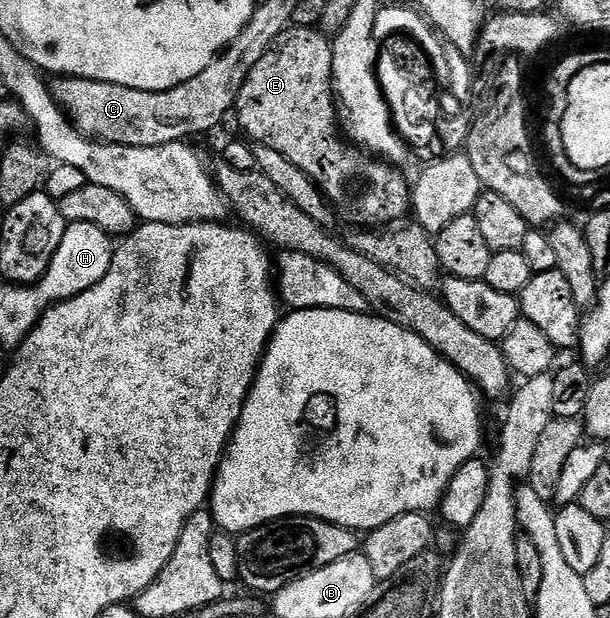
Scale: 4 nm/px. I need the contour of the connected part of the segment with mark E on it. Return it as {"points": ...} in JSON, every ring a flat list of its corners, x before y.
{"points":[[294,25,288,27,267,50,265,57,253,65,245,85,241,85,234,114,239,115,239,123,247,130,246,138,252,144,264,143,269,145,269,149,277,149,277,153,289,157,301,173,308,175,319,186,324,199,335,208,340,220,348,219,359,229,378,229,388,223,406,220,411,211,412,184,409,179,399,172,398,166,364,153,341,134,332,46,332,40,322,30]]}

